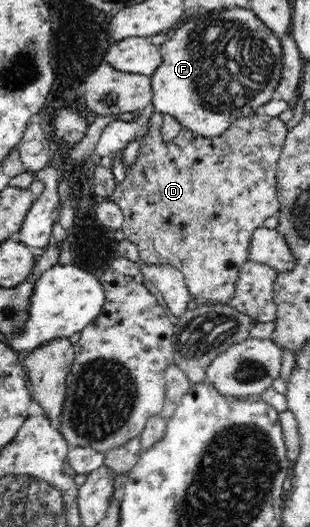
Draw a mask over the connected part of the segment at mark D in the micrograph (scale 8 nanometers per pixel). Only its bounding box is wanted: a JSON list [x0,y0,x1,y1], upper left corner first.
[108,110,287,303]

